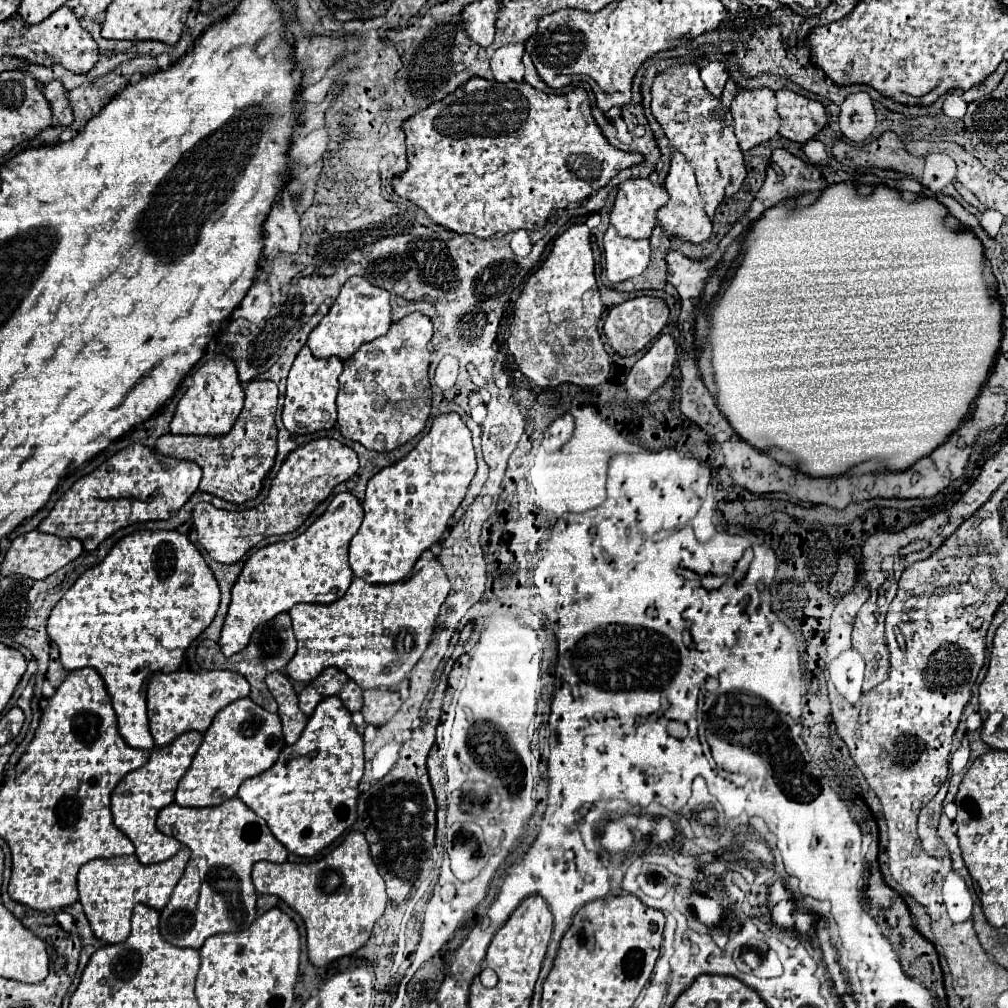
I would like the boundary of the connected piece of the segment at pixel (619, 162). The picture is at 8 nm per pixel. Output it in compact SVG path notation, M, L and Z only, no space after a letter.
M473 77L465 85L461 85L455 93L447 95L445 99L441 99L437 103L431 103L427 109L423 109L419 113L415 113L413 117L409 117L403 123L403 131L407 135L407 161L409 161L409 167L401 177L393 179L395 193L399 197L405 197L411 203L419 205L421 209L425 209L427 215L431 217L431 221L435 221L435 223L439 223L439 225L455 231L455 233L473 233L479 239L487 239L497 231L513 233L513 231L519 231L519 229L527 229L527 231L543 229L547 219L557 209L565 209L569 203L585 199L593 191L605 187L609 183L609 179L615 177L619 171L623 171L623 169L627 169L631 165L643 163L643 159L645 159L645 157L641 157L641 153L637 155L637 153L621 151L621 149L613 147L605 139L605 135L601 133L601 129L597 129L597 123L593 121L591 107L589 107L589 95L587 95L587 91L583 87L575 87L573 91L569 91L565 95L547 95L547 93L541 93L541 91L533 89L525 81L521 81L521 83L515 83L515 81L499 83L499 81L487 81L487 79L481 79L481 77Z

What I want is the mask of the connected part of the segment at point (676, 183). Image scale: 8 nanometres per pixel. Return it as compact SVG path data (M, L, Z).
M673 151L673 157L671 157L671 169L665 179L665 189L669 193L669 203L657 211L657 225L671 237L679 237L691 243L707 241L707 237L711 235L711 221L703 211L703 201L699 197L695 173L691 165L685 161L685 157L677 151Z

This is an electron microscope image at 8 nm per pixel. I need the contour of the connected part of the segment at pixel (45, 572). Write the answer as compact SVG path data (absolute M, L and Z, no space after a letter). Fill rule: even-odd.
M29 531L17 539L11 541L11 547L1 563L1 573L3 575L13 575L13 573L21 573L27 575L31 579L45 579L51 573L55 573L57 569L61 569L63 565L71 563L75 557L79 557L83 553L83 545L77 539L69 539L69 541L61 541L55 535L47 535L41 531Z

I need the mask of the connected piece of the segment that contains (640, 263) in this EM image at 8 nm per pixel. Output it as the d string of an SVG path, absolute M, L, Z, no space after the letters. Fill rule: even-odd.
M609 227L603 237L603 247L605 247L605 273L607 279L613 283L631 279L641 275L651 257L649 241L641 239L629 239L629 237L619 237L615 227Z

